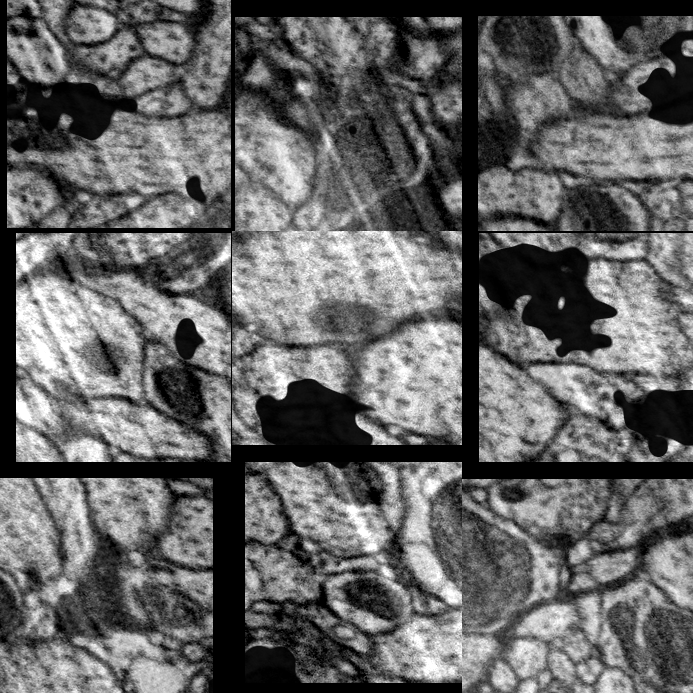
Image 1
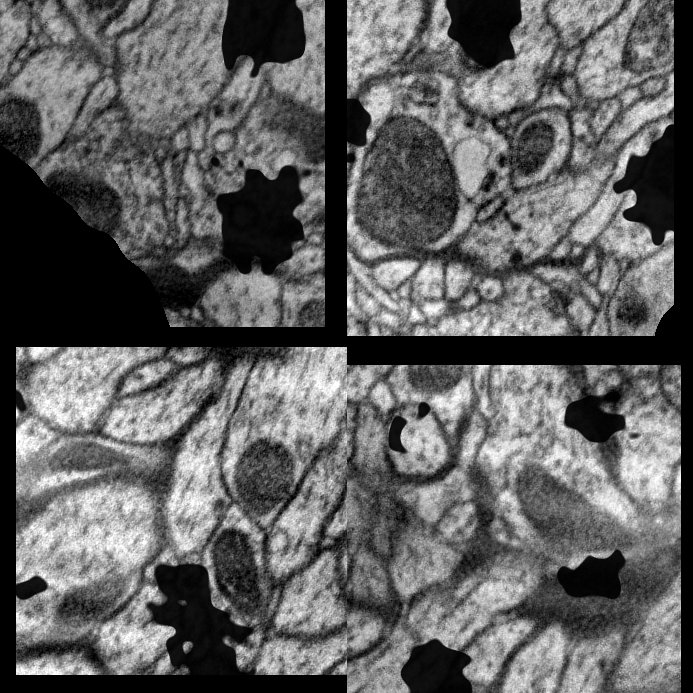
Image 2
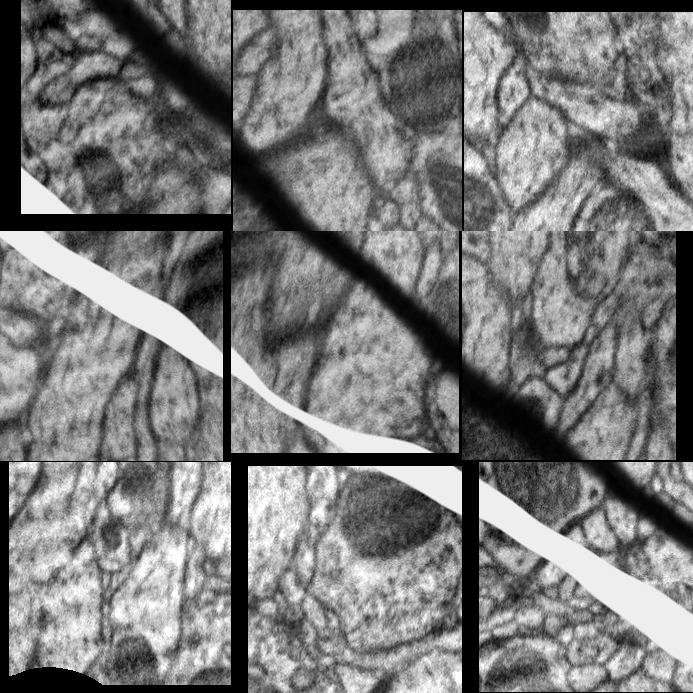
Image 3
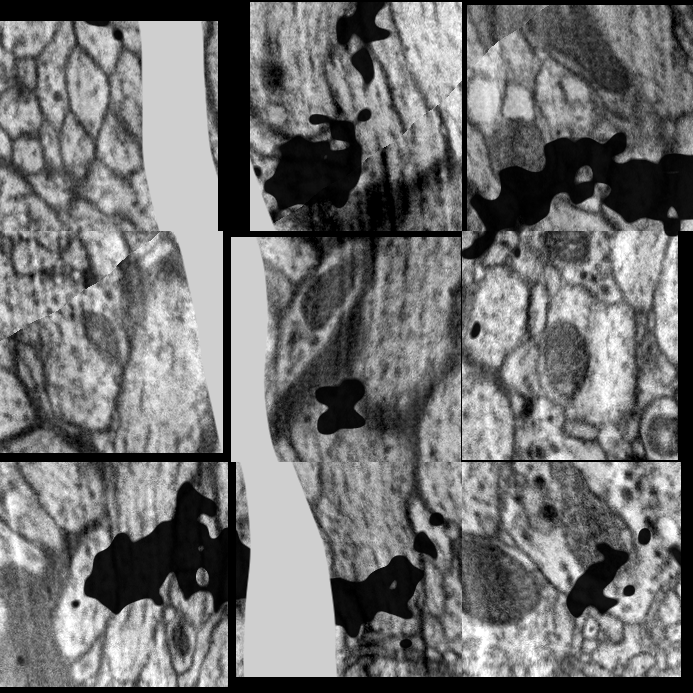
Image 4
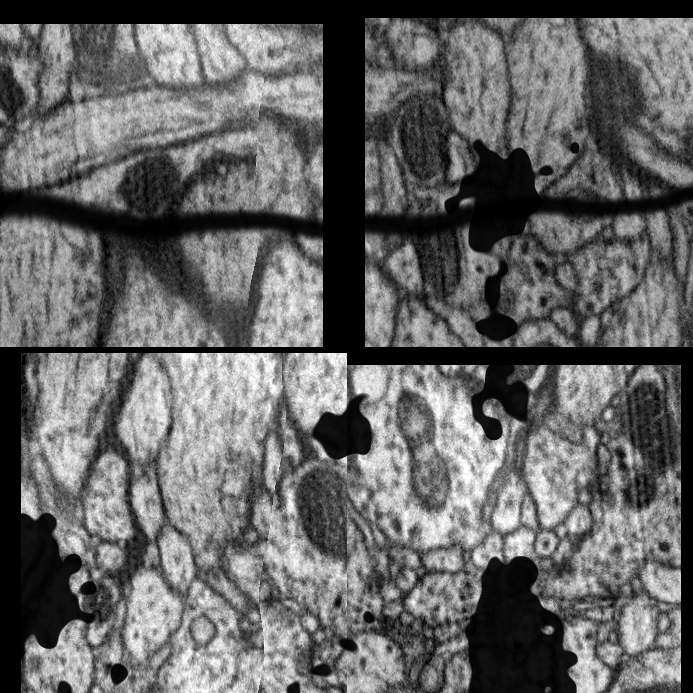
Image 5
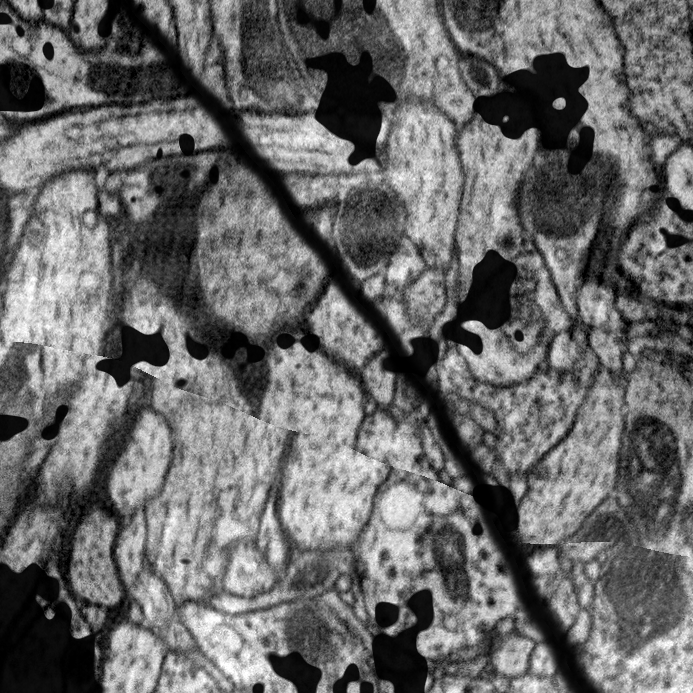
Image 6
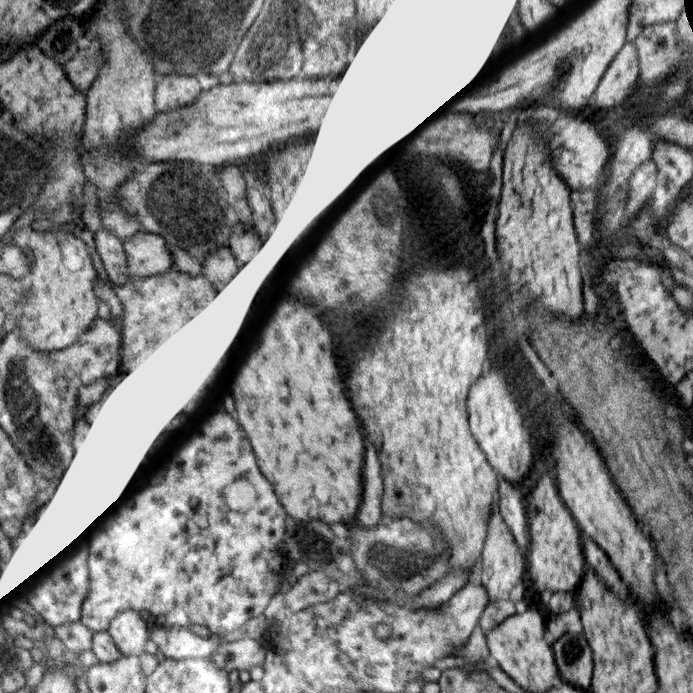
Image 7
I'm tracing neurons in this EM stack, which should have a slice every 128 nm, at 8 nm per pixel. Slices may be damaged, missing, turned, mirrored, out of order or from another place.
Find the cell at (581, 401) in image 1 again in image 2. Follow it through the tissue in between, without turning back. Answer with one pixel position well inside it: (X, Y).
(230, 107)

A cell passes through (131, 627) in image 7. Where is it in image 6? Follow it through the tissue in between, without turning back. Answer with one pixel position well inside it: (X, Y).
(512, 659)

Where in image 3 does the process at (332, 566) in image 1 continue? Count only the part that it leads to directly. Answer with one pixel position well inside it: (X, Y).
(525, 355)

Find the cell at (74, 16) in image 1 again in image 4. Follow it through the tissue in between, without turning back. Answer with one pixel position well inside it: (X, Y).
(89, 88)

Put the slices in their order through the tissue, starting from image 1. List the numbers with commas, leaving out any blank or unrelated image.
1, 2, 3, 4, 5, 6, 7

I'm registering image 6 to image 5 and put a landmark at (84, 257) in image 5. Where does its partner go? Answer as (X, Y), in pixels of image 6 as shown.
(106, 317)

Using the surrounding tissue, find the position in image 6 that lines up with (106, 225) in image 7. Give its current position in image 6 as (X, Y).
(433, 246)

